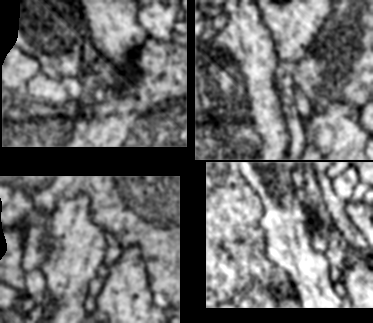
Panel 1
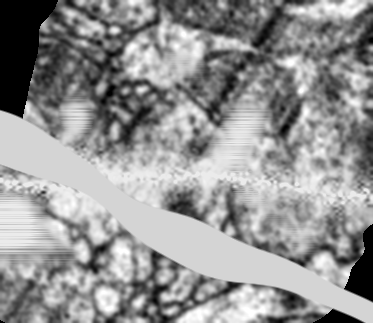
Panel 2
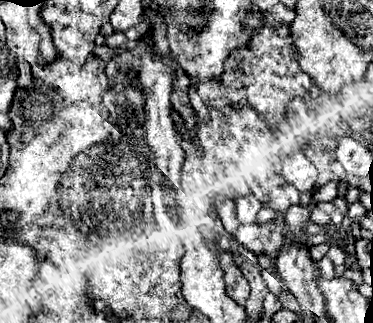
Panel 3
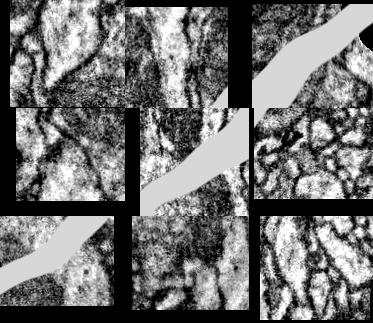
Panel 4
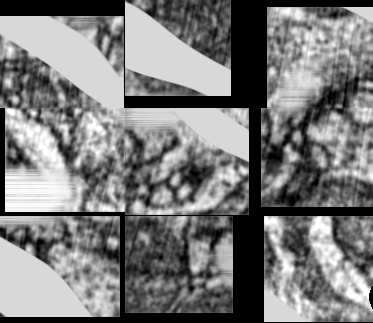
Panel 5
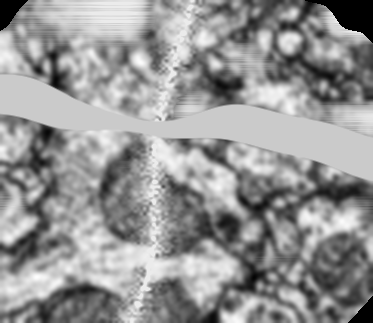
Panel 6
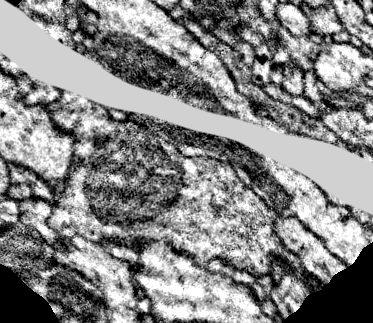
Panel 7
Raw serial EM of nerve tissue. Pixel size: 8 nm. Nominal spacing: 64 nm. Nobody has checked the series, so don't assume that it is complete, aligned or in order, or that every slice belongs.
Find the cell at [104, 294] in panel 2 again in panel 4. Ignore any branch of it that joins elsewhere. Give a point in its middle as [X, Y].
[322, 136]

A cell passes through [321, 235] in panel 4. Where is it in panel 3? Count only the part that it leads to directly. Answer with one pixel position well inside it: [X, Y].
[349, 311]

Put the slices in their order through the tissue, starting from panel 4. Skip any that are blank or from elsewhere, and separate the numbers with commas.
4, 7, 1, 3, 6, 5, 2

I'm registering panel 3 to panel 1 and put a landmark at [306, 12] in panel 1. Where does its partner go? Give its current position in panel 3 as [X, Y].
[218, 31]

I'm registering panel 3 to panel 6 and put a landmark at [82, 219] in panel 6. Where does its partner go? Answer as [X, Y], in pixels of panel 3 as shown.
[46, 230]

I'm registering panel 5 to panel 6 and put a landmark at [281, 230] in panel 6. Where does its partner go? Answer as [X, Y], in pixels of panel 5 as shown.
[280, 125]

